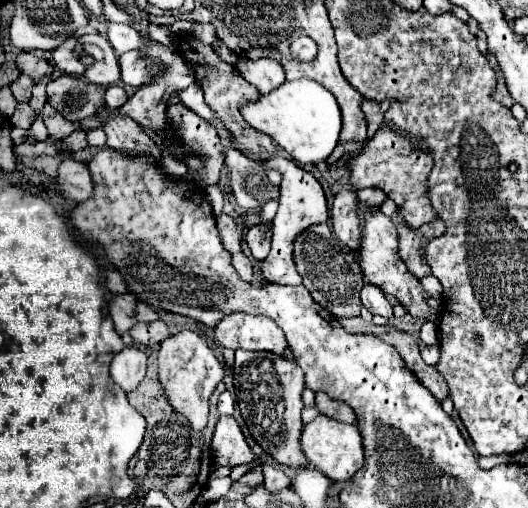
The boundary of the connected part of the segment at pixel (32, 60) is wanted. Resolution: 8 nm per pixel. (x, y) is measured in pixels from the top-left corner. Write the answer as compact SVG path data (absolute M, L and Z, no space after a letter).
M20 53L16 59L16 65L20 69L20 73L32 77L34 83L38 83L44 75L52 75L54 73L54 65L48 59L40 59L32 53Z

